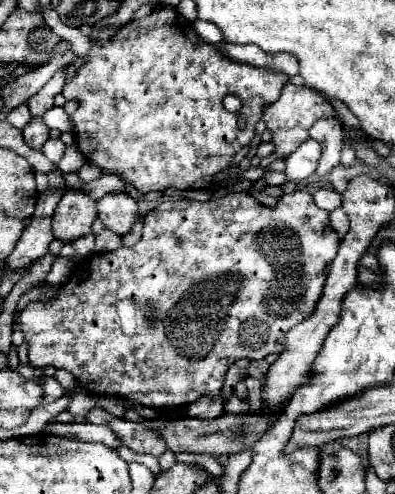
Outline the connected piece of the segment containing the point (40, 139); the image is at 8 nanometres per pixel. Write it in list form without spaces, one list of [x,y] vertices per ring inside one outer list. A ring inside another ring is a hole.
[[[30,118],[30,122],[22,128],[24,140],[30,148],[42,148],[42,144],[48,140],[48,126],[42,118]]]

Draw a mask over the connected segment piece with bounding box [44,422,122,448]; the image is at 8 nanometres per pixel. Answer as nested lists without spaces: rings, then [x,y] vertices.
[[[50,422],[50,424],[44,426],[44,430],[50,432],[50,434],[74,434],[80,440],[100,442],[108,448],[120,448],[122,446],[120,438],[108,426],[94,426],[94,424],[88,424],[88,422],[72,422],[72,424]]]

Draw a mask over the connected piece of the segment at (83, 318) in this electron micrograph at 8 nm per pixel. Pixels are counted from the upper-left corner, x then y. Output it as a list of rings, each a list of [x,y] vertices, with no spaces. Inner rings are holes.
[[[298,190],[292,194],[284,194],[278,198],[278,204],[274,208],[262,206],[246,192],[232,192],[218,200],[208,202],[196,202],[196,200],[178,200],[178,202],[162,202],[156,210],[148,212],[144,216],[144,228],[142,238],[134,248],[118,248],[108,254],[94,254],[86,258],[82,264],[76,266],[70,282],[60,290],[60,294],[50,302],[32,302],[22,310],[20,328],[24,332],[24,340],[30,344],[30,364],[34,368],[46,368],[54,366],[60,370],[70,372],[78,386],[94,396],[114,396],[120,400],[134,400],[142,406],[154,408],[154,410],[172,410],[172,408],[184,408],[192,402],[196,402],[202,396],[218,398],[222,392],[224,376],[228,368],[240,360],[262,360],[268,354],[282,354],[286,350],[284,334],[304,318],[310,318],[310,314],[316,310],[318,298],[322,296],[322,286],[326,282],[326,274],[330,268],[330,262],[334,260],[338,252],[340,238],[330,226],[330,212],[320,210],[310,192]],[[272,268],[274,268],[274,308],[268,302],[270,286],[272,286]]]

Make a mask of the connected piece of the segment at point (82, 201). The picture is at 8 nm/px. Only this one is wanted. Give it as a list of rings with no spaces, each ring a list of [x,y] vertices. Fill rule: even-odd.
[[[68,190],[52,218],[54,238],[62,242],[74,242],[86,234],[90,234],[92,222],[98,218],[96,202],[78,190]]]

